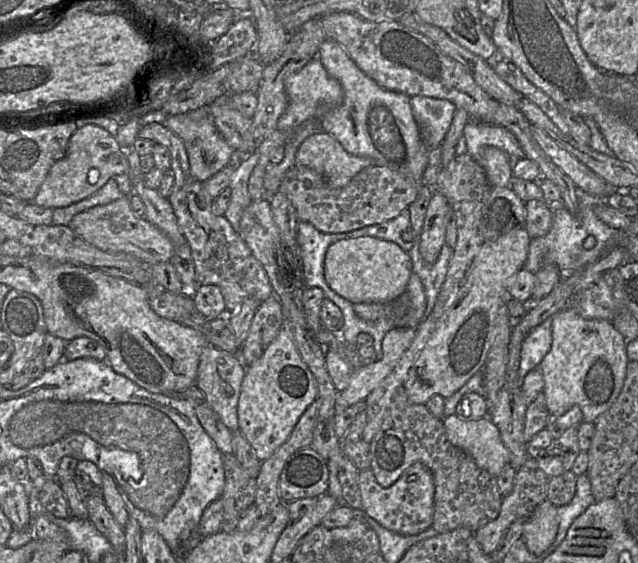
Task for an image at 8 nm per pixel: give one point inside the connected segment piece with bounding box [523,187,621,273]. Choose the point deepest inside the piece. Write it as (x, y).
(563, 246)

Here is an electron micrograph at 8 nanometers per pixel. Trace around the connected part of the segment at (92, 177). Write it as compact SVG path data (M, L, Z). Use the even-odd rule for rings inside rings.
M86 124L70 137L65 156L52 165L32 202L51 209L67 207L89 197L109 179L123 173L129 173L129 164L116 138L100 126Z

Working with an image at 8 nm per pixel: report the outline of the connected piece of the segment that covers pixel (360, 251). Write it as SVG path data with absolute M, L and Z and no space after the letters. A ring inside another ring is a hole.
M371 236L347 238L329 246L324 275L338 295L356 303L388 302L405 293L412 274L412 260L396 243Z

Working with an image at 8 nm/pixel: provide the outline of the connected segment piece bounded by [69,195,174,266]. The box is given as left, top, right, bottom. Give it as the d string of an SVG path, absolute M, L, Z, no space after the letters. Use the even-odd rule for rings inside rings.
M128 195L76 214L69 227L90 245L105 251L131 254L149 266L170 261L174 251L172 242L161 230L146 218L139 218L134 214Z

